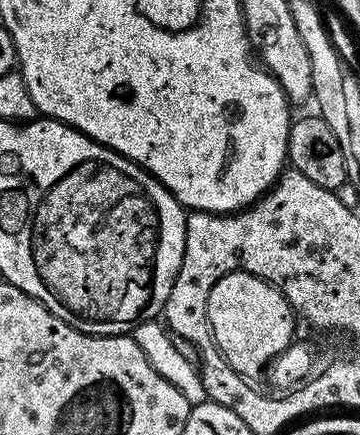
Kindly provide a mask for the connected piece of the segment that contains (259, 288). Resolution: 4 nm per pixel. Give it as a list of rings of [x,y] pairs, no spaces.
[[[226,274],[213,292],[207,305],[211,334],[227,363],[245,379],[259,377],[274,358],[279,357],[287,335],[297,328],[297,315],[277,287],[252,274]]]

